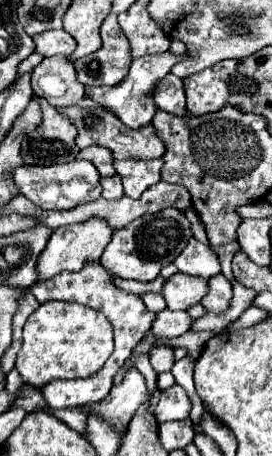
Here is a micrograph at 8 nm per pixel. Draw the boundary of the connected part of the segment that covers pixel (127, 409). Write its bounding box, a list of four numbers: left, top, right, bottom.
[85,369,147,431]

